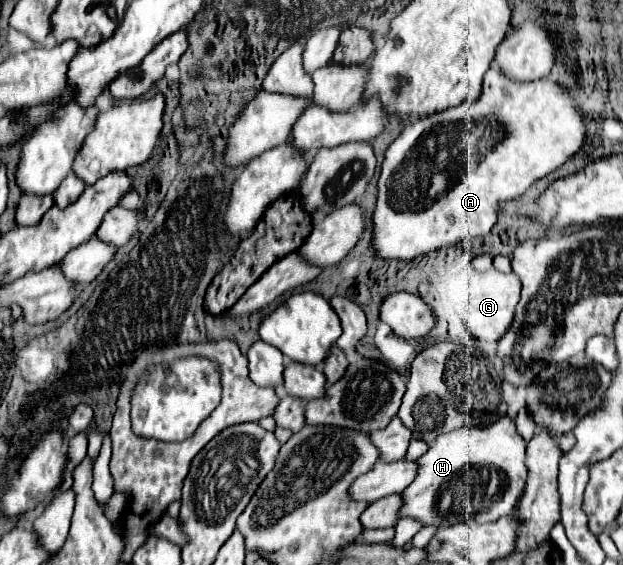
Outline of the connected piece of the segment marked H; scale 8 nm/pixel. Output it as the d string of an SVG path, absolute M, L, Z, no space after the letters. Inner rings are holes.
M509 415L483 427L461 427L439 435L429 451L417 459L419 473L415 481L403 491L403 507L399 517L415 517L423 525L453 525L455 521L473 519L479 523L497 521L501 515L513 513L527 485L527 465L525 465L527 441L517 433L515 421ZM493 467L507 475L507 485L497 503L485 495L481 481L481 469Z

